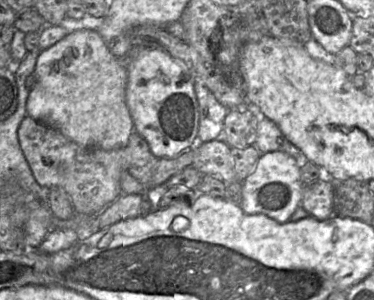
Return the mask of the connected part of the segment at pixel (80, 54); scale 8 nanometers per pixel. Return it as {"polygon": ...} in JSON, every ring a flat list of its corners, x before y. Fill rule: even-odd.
{"polygon":[[78,29,40,52,35,66,36,83,29,91,27,115,49,125,81,147,114,150,125,148,134,131,126,103,127,67,115,57,96,30]]}

